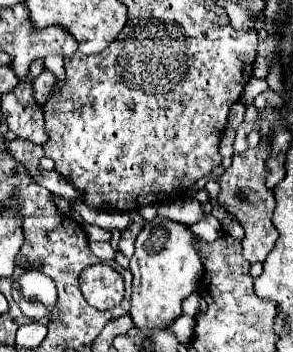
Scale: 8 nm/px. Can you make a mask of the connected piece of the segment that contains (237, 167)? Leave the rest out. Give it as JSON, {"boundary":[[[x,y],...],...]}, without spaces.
{"boundary":[[[269,143],[265,147],[259,145],[255,149],[247,149],[241,155],[233,155],[231,167],[227,167],[219,179],[219,185],[221,185],[219,205],[223,205],[245,229],[243,255],[249,263],[257,263],[257,261],[263,263],[265,257],[273,251],[273,245],[277,241],[277,229],[271,221],[273,209],[275,209],[275,197],[273,197],[273,191],[265,187],[267,153],[269,153]]]}

